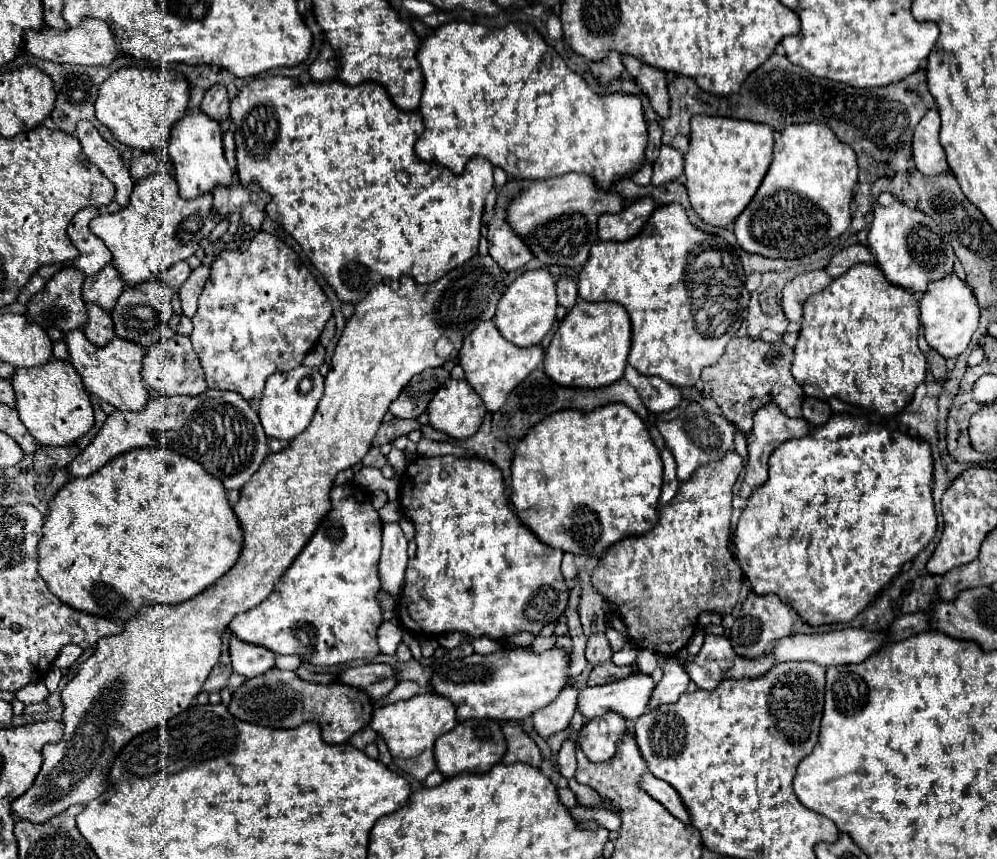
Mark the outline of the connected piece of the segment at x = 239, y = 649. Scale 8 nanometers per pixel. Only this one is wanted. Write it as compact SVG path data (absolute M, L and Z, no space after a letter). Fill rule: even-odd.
M231 637L231 665L235 673L243 675L245 679L253 679L273 669L275 653L261 645L251 645Z

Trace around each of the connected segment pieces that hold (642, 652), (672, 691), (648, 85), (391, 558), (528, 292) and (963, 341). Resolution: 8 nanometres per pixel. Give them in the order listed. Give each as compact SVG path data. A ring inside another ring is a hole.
M639 649L636 659L636 665L640 672L651 674L657 668L657 659L655 651L649 649Z
M668 658L663 667L663 677L651 693L649 709L653 711L659 705L675 703L687 691L689 682L690 678L682 666L673 658Z
M623 57L625 69L635 77L635 81L641 85L643 93L649 97L651 107L661 119L669 117L669 93L667 93L667 79L661 69L649 67L647 63L639 61L637 57Z
M383 523L383 553L379 561L379 579L383 591L399 595L405 581L407 567L407 539L399 523Z
M545 269L525 271L507 287L503 297L499 299L497 315L493 321L509 343L517 347L531 347L531 345L539 345L543 337L551 331L555 323L555 309L557 309L557 295L551 273Z
M943 277L939 281L931 281L927 293L921 299L921 323L925 327L927 343L945 359L955 359L967 351L969 341L979 325L979 305L971 291L971 287L955 277Z

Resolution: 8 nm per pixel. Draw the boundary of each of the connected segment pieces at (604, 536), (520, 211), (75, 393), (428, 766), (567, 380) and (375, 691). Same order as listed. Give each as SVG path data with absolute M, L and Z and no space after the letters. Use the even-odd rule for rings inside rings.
M611 403L605 407L599 407L595 411L561 411L553 417L547 417L545 421L541 421L539 425L535 425L527 437L523 437L517 447L515 447L515 457L513 457L513 465L511 465L511 503L515 507L515 513L521 521L521 525L525 525L539 541L557 547L561 551L569 551L573 555L589 555L589 557L601 557L605 553L607 547L611 547L613 543L631 537L631 535L643 535L647 531L651 531L657 521L659 521L659 495L661 495L661 481L663 481L663 463L661 463L661 455L659 449L653 445L653 439L649 435L647 425L641 421L641 417L637 413L633 413L631 409L627 409L627 405L619 405L619 403Z
M567 173L555 179L533 181L521 187L507 207L507 223L523 237L525 245L543 265L581 267L591 247L599 241L597 219L605 213L619 213L625 201L613 191L599 191L589 175Z
M51 359L41 367L17 369L15 377L11 379L11 385L17 397L17 413L23 425L27 427L29 435L39 445L71 445L93 427L95 419L89 393L85 391L81 377L71 363Z
M419 693L407 701L397 701L387 707L375 709L371 719L371 729L387 743L395 765L417 781L425 781L425 777L437 769L433 757L433 743L437 737L451 731L455 725L455 705L435 693Z
M579 301L561 321L547 353L545 373L561 387L599 389L623 377L631 347L631 321L627 311L617 303Z
M385 679L385 681L379 681L379 683L369 685L365 691L369 693L371 699L381 699L381 697L385 697L385 695L395 687L395 685L397 685L395 679Z

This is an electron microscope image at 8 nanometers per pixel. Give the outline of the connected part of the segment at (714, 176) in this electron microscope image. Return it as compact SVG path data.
M695 115L691 119L691 141L685 153L685 187L693 211L701 221L729 227L757 193L773 161L773 129L753 121Z

